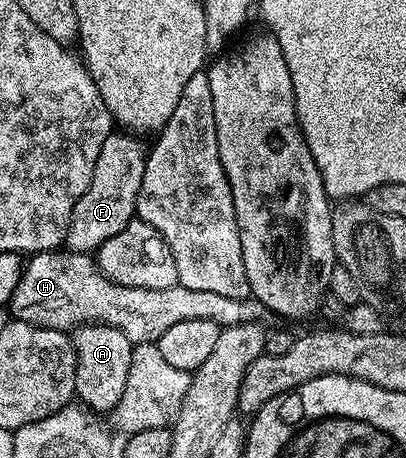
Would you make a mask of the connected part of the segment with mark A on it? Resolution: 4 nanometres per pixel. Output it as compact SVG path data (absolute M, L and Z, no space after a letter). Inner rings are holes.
M89 323L81 325L71 334L76 349L76 397L84 400L89 410L111 410L126 387L126 375L130 369L132 341L118 331L118 327Z

